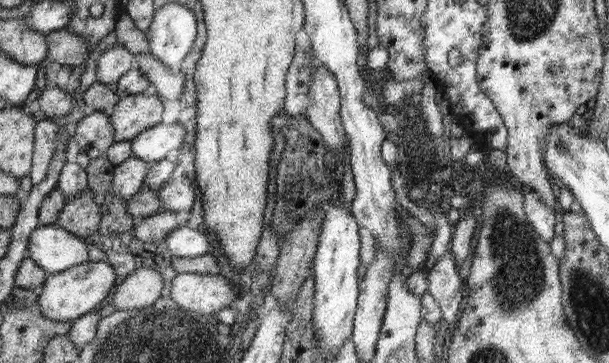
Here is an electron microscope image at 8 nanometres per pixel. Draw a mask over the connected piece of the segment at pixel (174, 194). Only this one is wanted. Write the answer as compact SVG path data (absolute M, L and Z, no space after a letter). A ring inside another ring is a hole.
M187 176L179 180L168 180L157 193L160 202L162 202L161 212L190 211L193 204L199 200L199 192L195 182Z

